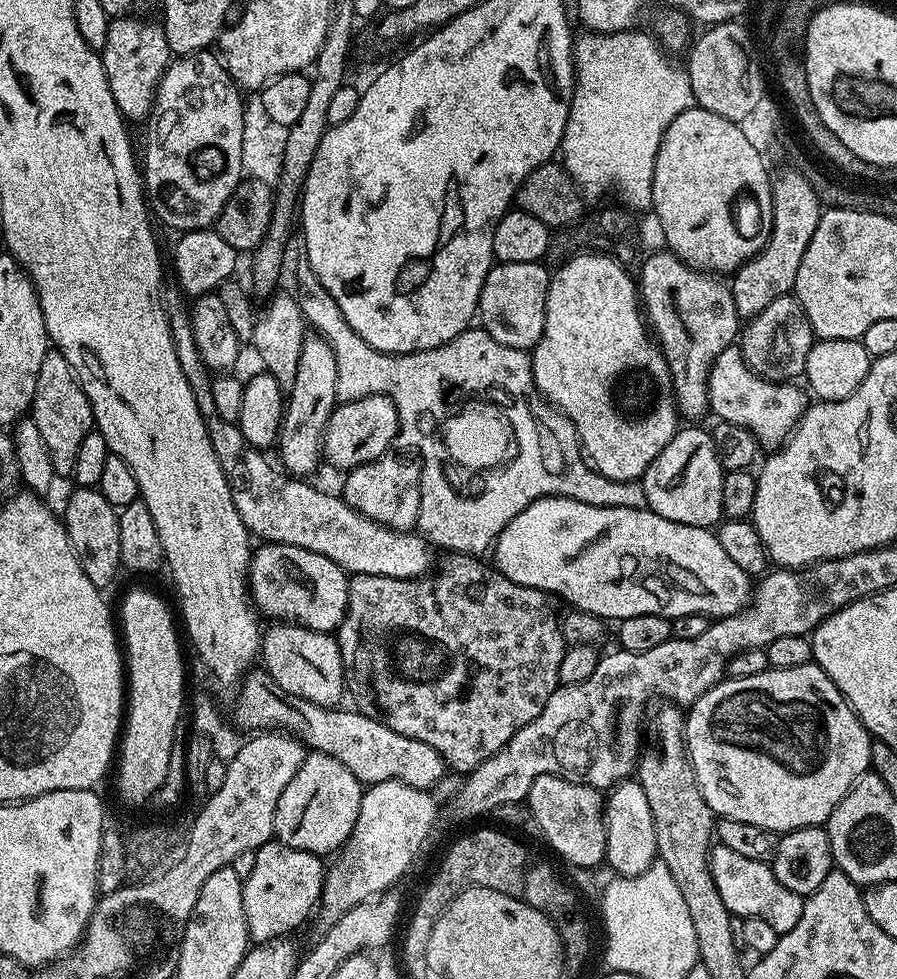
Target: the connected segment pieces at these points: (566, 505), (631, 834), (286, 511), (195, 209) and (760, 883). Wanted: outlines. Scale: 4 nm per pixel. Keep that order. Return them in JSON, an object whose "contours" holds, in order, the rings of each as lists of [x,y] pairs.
{"contours":[[[[543,496],[526,510],[514,514],[494,545],[496,571],[518,586],[530,586],[553,597],[565,596],[578,612],[588,612],[605,622],[634,618],[634,614],[658,614],[675,618],[702,614],[709,618],[732,616],[748,603],[754,584],[745,572],[722,550],[716,532],[670,522],[645,506],[590,506],[565,496]]],[[[629,778],[620,781],[607,793],[604,800],[604,829],[606,830],[606,850],[604,858],[607,867],[613,868],[616,876],[637,876],[642,874],[657,859],[654,818],[650,814],[650,805],[642,791],[640,781]]],[[[165,287],[162,292],[162,303],[166,310],[166,318],[170,322],[170,334],[174,338],[174,354],[178,354],[178,362],[182,366],[182,374],[186,374],[186,382],[196,395],[198,410],[208,427],[208,437],[214,446],[214,454],[218,458],[218,466],[222,466],[222,474],[226,474],[226,482],[230,486],[230,494],[234,498],[234,506],[238,506],[238,518],[247,526],[249,533],[253,537],[261,536],[261,541],[270,544],[285,544],[286,546],[302,546],[302,550],[314,550],[330,562],[337,564],[343,572],[361,576],[362,574],[378,574],[386,578],[402,578],[403,580],[414,580],[424,578],[429,575],[432,568],[432,552],[427,540],[423,535],[415,531],[399,532],[393,528],[382,526],[354,510],[339,495],[331,496],[328,492],[323,492],[320,488],[308,484],[307,479],[293,478],[285,474],[275,463],[267,460],[264,454],[246,453],[246,445],[242,438],[242,430],[239,423],[226,422],[222,410],[214,406],[214,394],[212,391],[213,373],[204,364],[198,350],[198,342],[194,338],[192,329],[192,313],[189,303],[179,287]]],[[[205,50],[190,56],[182,56],[173,59],[169,63],[168,69],[164,71],[156,87],[156,97],[152,103],[152,113],[148,115],[146,121],[148,141],[144,144],[144,156],[142,152],[142,183],[146,193],[146,203],[151,215],[157,221],[160,219],[168,228],[177,228],[177,233],[180,234],[190,230],[198,230],[199,228],[210,228],[215,225],[222,212],[222,206],[226,206],[230,194],[234,194],[234,190],[239,186],[243,177],[242,128],[244,102],[245,97],[242,95],[241,89],[233,82],[232,75],[224,67],[221,57],[215,51]]],[[[713,843],[710,849],[708,865],[712,871],[714,886],[722,896],[722,902],[731,911],[733,917],[753,916],[770,922],[776,932],[789,932],[798,926],[798,918],[802,918],[805,897],[794,894],[794,890],[786,890],[782,882],[772,873],[771,863],[754,858],[746,858],[730,850],[730,846]]]]}

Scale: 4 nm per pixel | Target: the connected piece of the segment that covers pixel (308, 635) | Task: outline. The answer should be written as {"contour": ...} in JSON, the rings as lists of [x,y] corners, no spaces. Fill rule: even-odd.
{"contour":[[[276,622],[271,627],[269,632],[267,629],[263,633],[260,642],[263,671],[269,672],[274,682],[290,696],[314,702],[323,708],[337,707],[343,701],[340,699],[346,696],[346,677],[335,635],[315,632],[300,624]]]}

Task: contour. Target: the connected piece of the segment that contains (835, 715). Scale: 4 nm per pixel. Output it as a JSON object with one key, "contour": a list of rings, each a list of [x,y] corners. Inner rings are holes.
{"contour":[[[815,662],[806,666],[794,666],[794,670],[778,670],[769,668],[762,674],[754,674],[754,678],[725,678],[714,685],[698,702],[687,709],[684,718],[684,745],[688,748],[688,757],[698,782],[698,790],[702,790],[702,798],[706,798],[706,806],[717,817],[734,822],[750,822],[750,826],[758,826],[767,832],[783,834],[796,828],[814,828],[827,825],[830,814],[846,798],[846,794],[855,786],[856,781],[869,771],[872,763],[873,737],[862,726],[856,711],[846,702],[846,698],[834,686],[832,679],[820,669]]]}

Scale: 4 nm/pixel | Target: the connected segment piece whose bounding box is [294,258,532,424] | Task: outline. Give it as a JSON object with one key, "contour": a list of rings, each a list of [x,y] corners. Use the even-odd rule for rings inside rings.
{"contour":[[[306,258],[296,264],[296,289],[294,295],[305,321],[328,341],[338,362],[337,397],[357,400],[363,396],[390,396],[396,404],[400,424],[414,422],[414,400],[440,400],[450,384],[470,382],[470,376],[508,376],[508,380],[522,380],[530,384],[532,358],[525,349],[511,348],[485,332],[483,327],[469,326],[458,338],[434,350],[421,352],[383,352],[374,350],[352,329],[350,322],[338,310],[330,290],[318,282],[318,274]]]}

